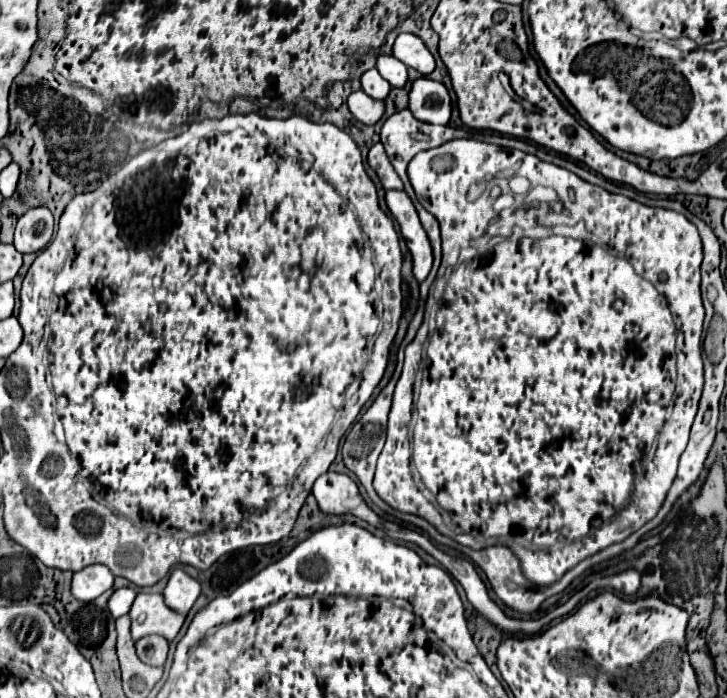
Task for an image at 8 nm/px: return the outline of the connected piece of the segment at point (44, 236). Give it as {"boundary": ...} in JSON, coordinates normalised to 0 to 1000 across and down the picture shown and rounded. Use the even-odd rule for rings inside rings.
{"boundary":[[[63,297],[39,299],[22,319],[19,354],[28,362],[47,362],[61,357],[74,334],[74,311]]]}

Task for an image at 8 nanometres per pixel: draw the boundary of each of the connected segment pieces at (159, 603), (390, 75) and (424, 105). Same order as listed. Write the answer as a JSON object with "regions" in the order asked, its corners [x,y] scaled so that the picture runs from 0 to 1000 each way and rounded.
{"regions":[[[[193,850],[179,872],[182,884],[182,915],[190,918],[198,910],[217,907],[237,918],[250,901],[256,884],[231,872],[220,850]]],[[[523,79],[517,99],[539,125],[556,125],[561,116],[561,96],[539,79]]],[[[578,110],[567,119],[561,156],[578,173],[616,179],[622,165],[622,142],[611,119],[594,116],[591,110]]]]}

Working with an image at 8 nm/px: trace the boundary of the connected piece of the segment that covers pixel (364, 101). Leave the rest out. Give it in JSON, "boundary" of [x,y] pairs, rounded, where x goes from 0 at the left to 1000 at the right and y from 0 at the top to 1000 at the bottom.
{"boundary":[[[490,130],[479,139],[479,153],[484,165],[501,176],[501,179],[514,179],[525,170],[528,165],[528,145],[506,139],[501,130]]]}

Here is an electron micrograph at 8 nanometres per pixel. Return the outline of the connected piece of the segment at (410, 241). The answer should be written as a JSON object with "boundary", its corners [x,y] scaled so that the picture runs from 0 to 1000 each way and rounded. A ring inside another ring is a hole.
{"boundary":[[[534,274],[531,277],[531,291],[539,305],[539,311],[547,317],[550,331],[558,342],[558,351],[567,362],[569,371],[569,397],[580,405],[591,385],[594,385],[594,351],[591,342],[578,319],[578,311],[567,294],[567,285],[561,282],[558,274]]]}

